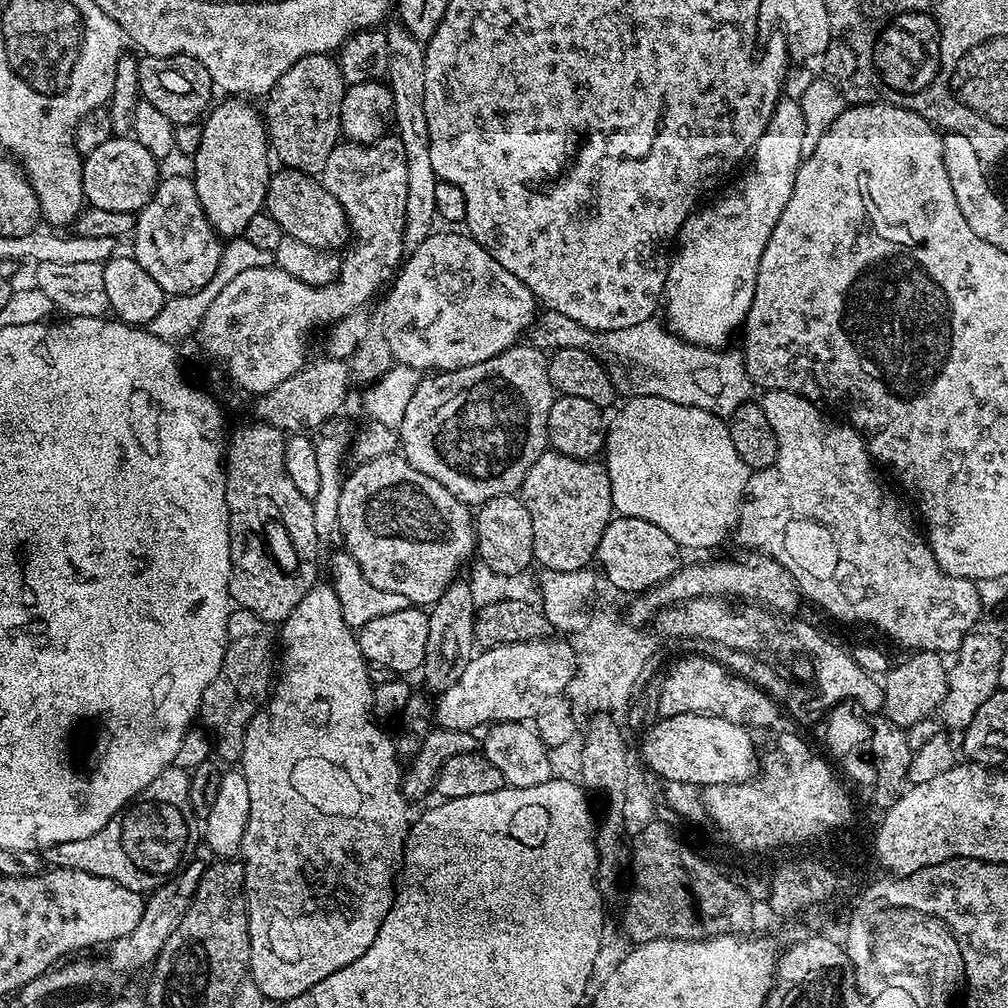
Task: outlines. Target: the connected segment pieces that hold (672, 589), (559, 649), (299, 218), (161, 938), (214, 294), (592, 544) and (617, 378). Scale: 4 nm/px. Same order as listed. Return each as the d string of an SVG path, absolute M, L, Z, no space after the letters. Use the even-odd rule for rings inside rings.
M756 558L753 564L744 560L712 560L709 564L688 564L679 567L668 580L656 587L639 593L626 612L627 619L636 626L647 625L648 619L655 617L665 608L670 608L681 600L693 600L699 596L723 596L739 598L744 602L755 602L777 613L788 612L799 600L802 593L788 570L774 559Z
M547 638L536 641L514 642L485 647L477 651L472 661L462 670L462 678L454 686L439 693L434 704L434 720L439 727L450 730L471 732L483 729L497 721L532 722L536 715L551 702L555 696L563 697L567 693L576 670L576 658L568 638Z
M281 167L280 172L271 173L268 189L264 195L264 208L272 215L274 222L282 226L286 236L306 242L319 252L339 253L340 248L349 247L350 229L348 219L338 206L338 198L326 190L323 183L315 176L308 176L293 168Z
M193 858L177 876L173 876L168 883L163 884L151 893L147 897L144 913L138 922L138 926L134 926L134 930L130 930L130 934L113 940L110 945L110 954L101 955L100 961L104 964L112 964L113 957L114 964L118 968L126 970L126 978L129 981L142 968L147 969L155 961L156 955L162 950L162 946L166 946L170 934L174 934L174 930L178 930L178 926L192 902L192 897L196 894L196 887L202 878L205 867L205 861L202 862L200 858Z
M243 238L229 239L224 244L224 253L218 262L218 270L214 270L214 278L210 278L210 282L206 286L202 286L202 290L197 292L182 294L181 296L168 296L164 301L162 310L158 310L158 315L146 326L147 331L162 342L173 346L180 346L183 340L189 339L191 341L206 314L206 306L210 306L210 302L214 302L214 298L218 298L218 294L236 275L255 268L267 270L269 267L271 269L273 264L274 254L270 250L262 250L259 246L253 246L251 242L246 242Z
M546 450L538 462L530 466L526 478L520 483L518 495L526 510L530 510L530 522L534 522L534 560L541 569L578 571L587 569L597 559L596 551L602 542L603 531L614 517L608 469L599 459L579 460L555 450Z
M546 308L533 320L526 333L526 340L532 348L542 348L548 354L563 348L593 352L607 368L617 393L627 394L629 397L657 396L684 407L700 407L719 417L732 416L734 410L738 410L738 406L745 404L751 397L748 395L751 394L752 388L754 389L753 378L744 365L743 351L728 352L729 350L724 348L704 348L701 344L691 344L689 340L683 340L676 335L675 331L669 330L663 323L660 325L658 321L659 319L653 318L646 322L638 322L638 326L626 326L626 330L596 332L592 328L583 328L578 322L574 322L574 318L566 318L566 314L562 314L560 311Z

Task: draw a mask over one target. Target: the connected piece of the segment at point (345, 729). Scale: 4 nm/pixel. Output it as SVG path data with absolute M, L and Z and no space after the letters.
M313 583L312 589L304 595L302 602L298 602L298 606L294 606L294 610L290 610L288 617L283 620L278 632L278 644L282 649L278 679L271 689L266 706L256 712L248 723L238 764L246 778L247 789L250 790L249 820L246 822L244 841L240 846L244 865L244 897L248 899L248 933L252 951L250 975L266 999L283 1002L308 992L310 986L322 982L322 978L330 978L330 974L362 958L362 954L370 950L374 938L378 938L378 930L390 910L392 897L398 891L398 873L404 862L404 844L408 841L410 827L410 804L401 788L402 760L396 755L393 737L388 737L376 725L378 720L372 711L374 685L368 677L368 664L360 654L360 641L354 635L354 629L342 616L338 594L331 583Z

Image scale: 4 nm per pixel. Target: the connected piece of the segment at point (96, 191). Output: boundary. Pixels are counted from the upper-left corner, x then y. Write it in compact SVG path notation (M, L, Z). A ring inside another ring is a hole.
M113 135L112 139L102 142L94 154L83 157L84 198L91 207L98 210L115 212L135 212L144 208L155 194L161 179L160 166L154 154L142 146L131 135Z

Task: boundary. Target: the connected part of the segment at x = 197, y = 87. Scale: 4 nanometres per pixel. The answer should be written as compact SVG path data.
M144 56L141 61L136 68L139 95L158 106L158 110L170 118L172 125L197 123L209 111L214 89L210 74L202 62L189 56Z

